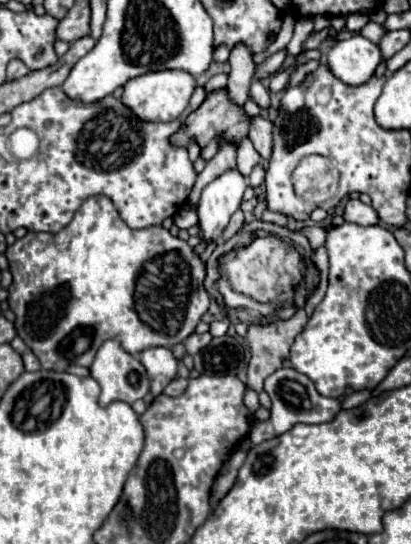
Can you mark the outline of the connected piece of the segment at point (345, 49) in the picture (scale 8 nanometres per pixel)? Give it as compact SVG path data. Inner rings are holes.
M362 35L338 41L328 55L330 71L346 85L366 83L380 63L382 55L378 45L364 39Z

